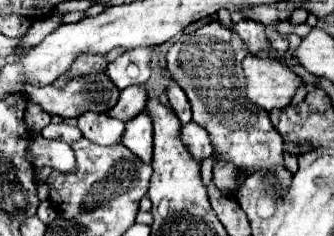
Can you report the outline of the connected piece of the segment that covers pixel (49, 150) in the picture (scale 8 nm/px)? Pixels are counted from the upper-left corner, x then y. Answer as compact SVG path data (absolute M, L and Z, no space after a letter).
M32 135L28 145L28 161L34 167L52 167L62 173L74 169L74 153L68 143L44 139L42 135Z

